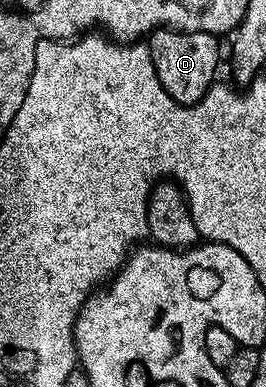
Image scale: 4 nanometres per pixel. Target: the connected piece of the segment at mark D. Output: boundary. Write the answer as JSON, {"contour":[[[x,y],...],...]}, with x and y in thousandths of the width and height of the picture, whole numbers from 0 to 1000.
{"contour":[[[598,75],[564,83],[556,119],[571,137],[571,158],[586,168],[586,189],[602,199],[602,220],[665,266],[722,271],[763,256],[782,230],[805,222],[820,183],[823,93],[786,90],[763,80],[643,80]]]}

